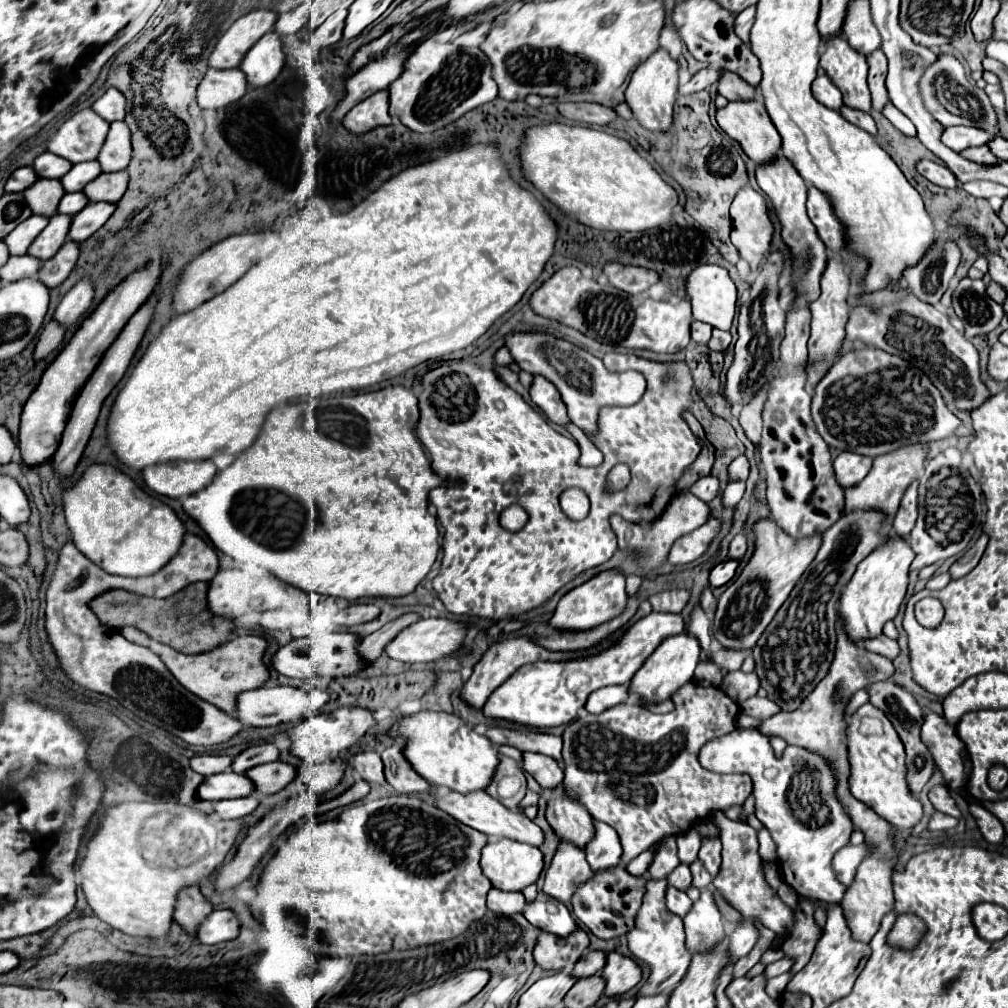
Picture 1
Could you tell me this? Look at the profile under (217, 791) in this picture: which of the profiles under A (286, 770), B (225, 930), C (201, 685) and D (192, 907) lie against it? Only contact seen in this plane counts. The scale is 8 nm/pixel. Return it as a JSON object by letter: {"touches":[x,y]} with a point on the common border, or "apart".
{"A":{"touches":[251,781]},"B":"apart","C":"apart","D":"apart"}

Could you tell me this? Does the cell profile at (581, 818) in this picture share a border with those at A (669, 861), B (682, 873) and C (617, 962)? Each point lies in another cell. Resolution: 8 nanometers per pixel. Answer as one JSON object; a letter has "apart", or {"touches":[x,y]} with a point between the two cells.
{"A":"apart","B":"apart","C":"apart"}

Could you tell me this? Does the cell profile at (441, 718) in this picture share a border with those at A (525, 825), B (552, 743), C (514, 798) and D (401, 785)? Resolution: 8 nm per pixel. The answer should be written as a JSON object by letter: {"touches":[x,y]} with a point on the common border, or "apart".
{"A":{"touches":[467,792]},"B":{"touches":[489,739]},"C":{"touches":[493,773]},"D":{"touches":[412,766]}}

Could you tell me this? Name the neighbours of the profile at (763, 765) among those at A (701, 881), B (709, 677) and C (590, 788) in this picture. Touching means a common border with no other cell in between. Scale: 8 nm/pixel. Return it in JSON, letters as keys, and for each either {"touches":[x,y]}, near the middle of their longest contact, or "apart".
{"A":"apart","B":"apart","C":{"touches":[718,772]}}

